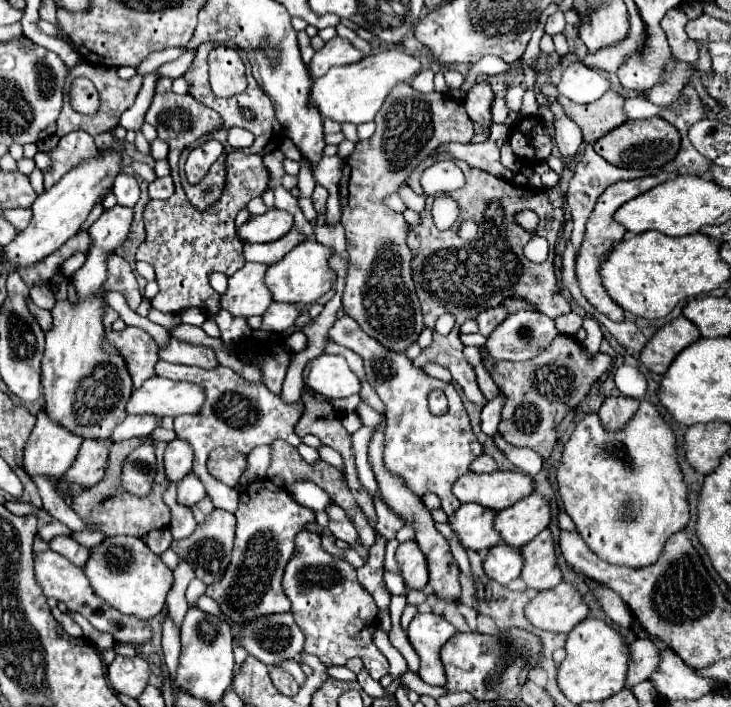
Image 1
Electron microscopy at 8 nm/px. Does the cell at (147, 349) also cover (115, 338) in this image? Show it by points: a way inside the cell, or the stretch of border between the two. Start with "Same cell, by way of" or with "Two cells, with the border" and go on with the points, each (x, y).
Same cell, by way of (131, 345)

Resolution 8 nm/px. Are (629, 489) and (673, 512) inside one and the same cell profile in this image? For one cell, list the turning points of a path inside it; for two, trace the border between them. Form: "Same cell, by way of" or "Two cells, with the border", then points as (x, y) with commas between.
Same cell, by way of (651, 497)

